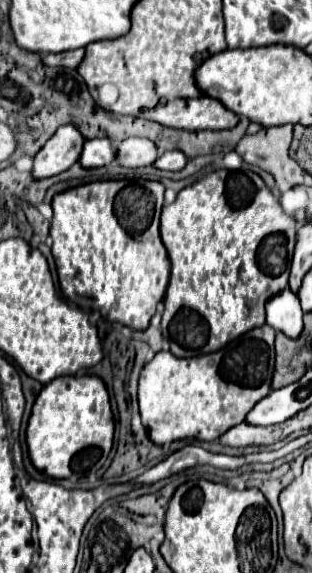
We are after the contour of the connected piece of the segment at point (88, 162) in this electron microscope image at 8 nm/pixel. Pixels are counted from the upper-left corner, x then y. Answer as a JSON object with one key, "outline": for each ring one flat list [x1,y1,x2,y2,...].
{"outline":[[90,139,84,141,78,165,84,169,92,167,104,167,116,159,116,147,110,139]]}

